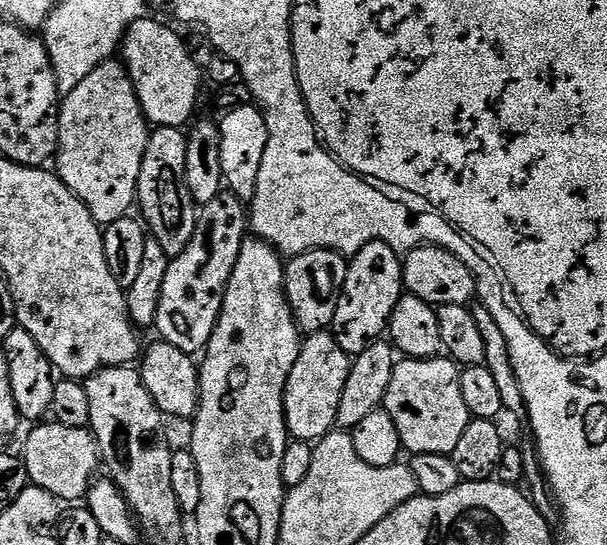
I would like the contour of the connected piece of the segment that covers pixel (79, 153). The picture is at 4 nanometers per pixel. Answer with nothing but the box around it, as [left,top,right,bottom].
[56,61,150,228]

